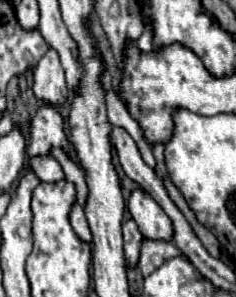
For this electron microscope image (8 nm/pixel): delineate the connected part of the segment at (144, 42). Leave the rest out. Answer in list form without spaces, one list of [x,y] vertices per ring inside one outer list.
[[[147,22],[147,28],[145,28],[145,32],[141,34],[141,38],[137,40],[137,48],[143,52],[143,54],[149,54],[149,52],[153,52],[153,32],[151,32],[151,26],[149,26],[149,22]]]

